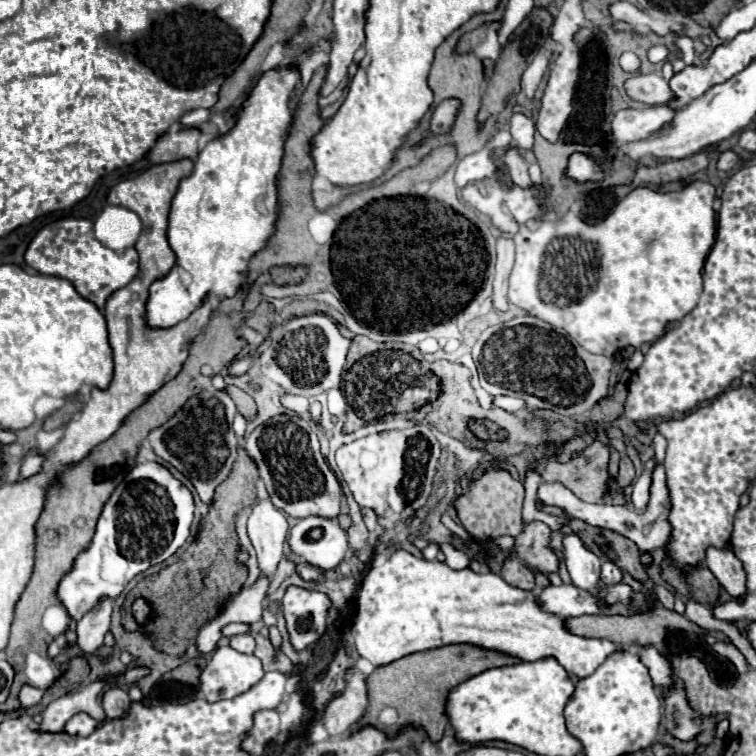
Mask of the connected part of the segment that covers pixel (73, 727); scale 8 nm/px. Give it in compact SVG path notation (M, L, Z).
M78 713L76 717L72 717L72 719L66 723L64 731L66 731L68 735L80 735L80 737L86 737L86 735L90 735L98 725L100 725L100 723L94 721L92 717L88 717L86 713Z

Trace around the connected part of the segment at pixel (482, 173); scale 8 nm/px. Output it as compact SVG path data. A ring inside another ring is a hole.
M482 149L458 161L456 185L464 187L468 181L478 181L478 179L494 175L494 171L496 171L496 165L490 159L490 149Z

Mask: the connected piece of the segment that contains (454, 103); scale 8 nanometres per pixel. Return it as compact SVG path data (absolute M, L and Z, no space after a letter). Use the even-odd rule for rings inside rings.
M444 99L444 101L434 109L434 113L432 113L432 117L430 117L430 133L434 133L434 135L450 133L460 109L462 109L460 99Z

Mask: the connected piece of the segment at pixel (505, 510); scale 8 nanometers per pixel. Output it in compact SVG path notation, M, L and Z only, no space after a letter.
M486 469L480 479L470 481L468 491L454 499L460 525L477 540L495 539L500 536L515 538L522 531L522 501L524 485L514 479L506 469Z

